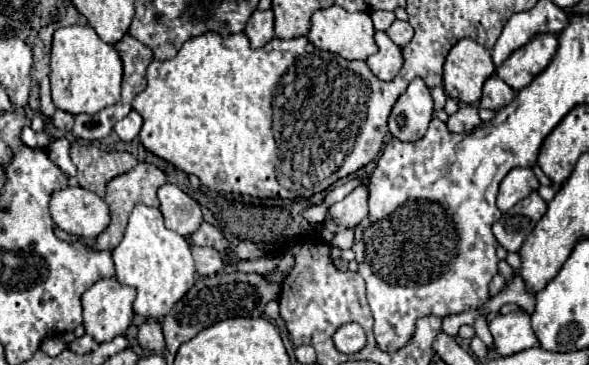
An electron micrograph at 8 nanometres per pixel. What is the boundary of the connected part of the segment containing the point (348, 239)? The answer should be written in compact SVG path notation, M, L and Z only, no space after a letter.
M347 228L335 235L332 239L332 244L342 248L349 249L354 244L354 231L350 228Z

